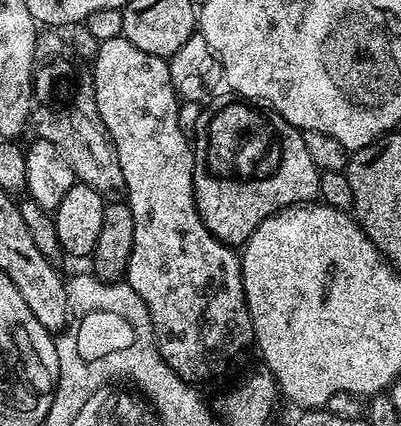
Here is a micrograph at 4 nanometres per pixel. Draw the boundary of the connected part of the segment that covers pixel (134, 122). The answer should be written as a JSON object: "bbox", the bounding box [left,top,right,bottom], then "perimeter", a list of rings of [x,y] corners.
{"bbox":[90,35,256,386],"perimeter":[[[121,35],[118,38],[100,41],[100,48],[96,51],[95,57],[91,61],[90,71],[92,73],[92,85],[94,86],[94,98],[98,106],[98,114],[106,126],[108,136],[112,139],[112,145],[118,154],[118,166],[122,166],[122,178],[124,179],[123,191],[128,192],[126,202],[134,214],[134,246],[130,250],[126,283],[136,291],[138,298],[142,298],[142,302],[146,302],[146,310],[152,319],[152,333],[166,365],[170,366],[170,370],[180,380],[184,380],[193,386],[201,386],[200,384],[206,383],[207,380],[216,380],[219,376],[226,375],[235,366],[236,359],[248,347],[250,349],[253,347],[256,339],[252,329],[250,310],[246,306],[242,278],[240,277],[240,257],[235,247],[223,244],[217,236],[210,234],[210,230],[206,230],[202,218],[196,212],[196,199],[194,198],[194,158],[196,153],[189,133],[184,132],[179,125],[181,101],[178,99],[174,86],[170,82],[168,60],[162,56],[146,54],[146,50],[138,50],[138,46],[134,46]]]}

